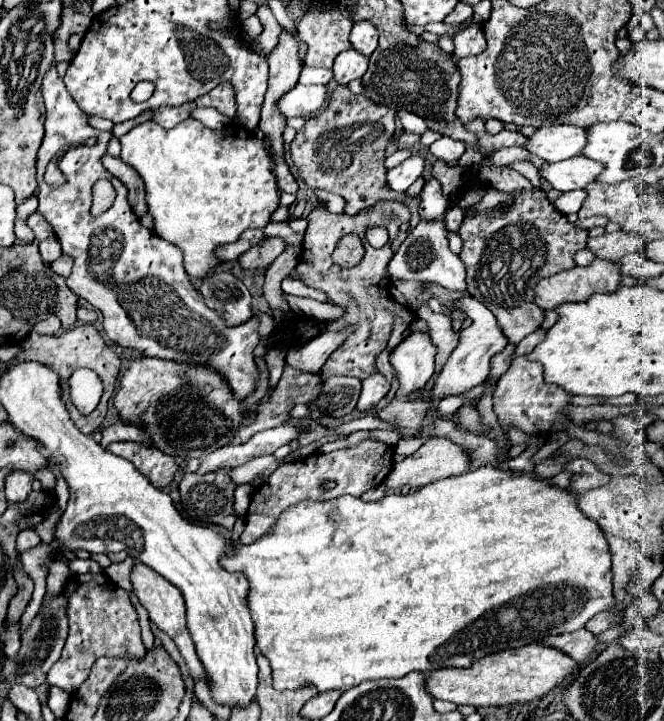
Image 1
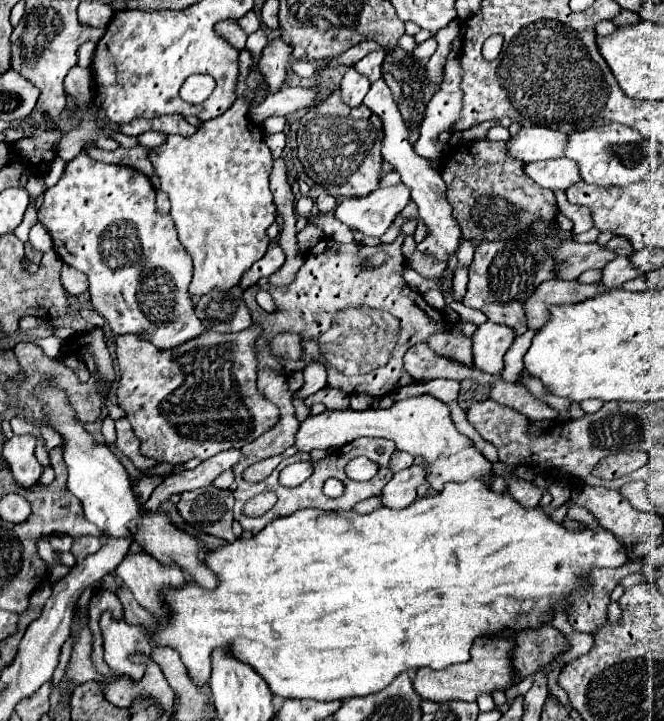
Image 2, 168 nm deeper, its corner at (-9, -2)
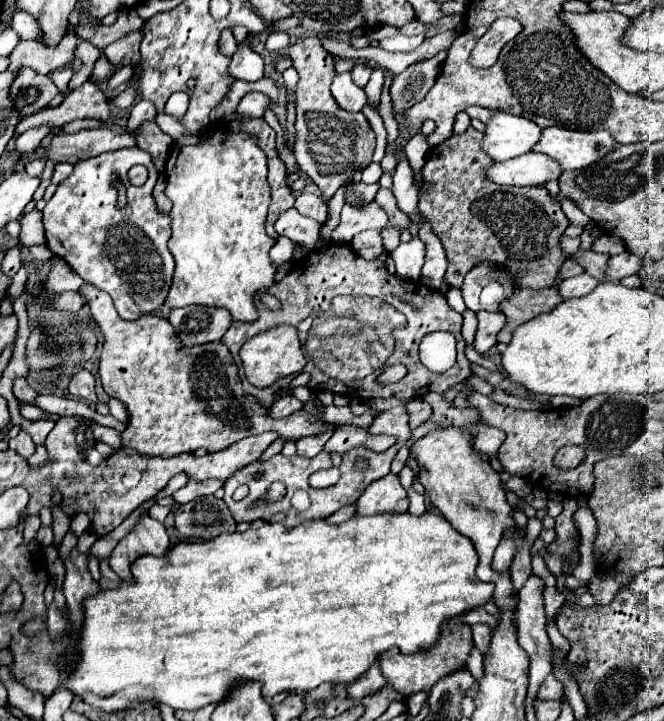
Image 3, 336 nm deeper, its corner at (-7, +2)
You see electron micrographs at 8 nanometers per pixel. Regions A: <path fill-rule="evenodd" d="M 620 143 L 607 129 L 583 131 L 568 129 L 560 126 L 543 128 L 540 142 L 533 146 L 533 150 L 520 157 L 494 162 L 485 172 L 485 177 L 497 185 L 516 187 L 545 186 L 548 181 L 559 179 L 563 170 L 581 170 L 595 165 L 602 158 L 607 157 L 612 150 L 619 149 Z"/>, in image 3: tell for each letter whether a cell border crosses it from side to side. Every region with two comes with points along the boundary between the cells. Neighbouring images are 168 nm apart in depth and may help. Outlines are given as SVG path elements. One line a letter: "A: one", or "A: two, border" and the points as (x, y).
A: two, border (533, 150), (548, 154), (563, 169)

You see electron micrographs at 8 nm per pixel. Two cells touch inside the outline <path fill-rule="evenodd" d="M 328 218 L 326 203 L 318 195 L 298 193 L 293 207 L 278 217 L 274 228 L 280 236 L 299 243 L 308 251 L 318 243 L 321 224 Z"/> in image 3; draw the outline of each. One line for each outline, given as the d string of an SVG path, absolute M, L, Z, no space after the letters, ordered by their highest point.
M298 193L295 195L295 202L293 207L303 215L315 219L318 223L324 223L328 218L328 210L326 203L318 195L311 195L308 193Z
M294 207L284 211L274 224L278 235L299 243L308 251L315 249L319 239L320 227L321 223L315 219L303 217Z

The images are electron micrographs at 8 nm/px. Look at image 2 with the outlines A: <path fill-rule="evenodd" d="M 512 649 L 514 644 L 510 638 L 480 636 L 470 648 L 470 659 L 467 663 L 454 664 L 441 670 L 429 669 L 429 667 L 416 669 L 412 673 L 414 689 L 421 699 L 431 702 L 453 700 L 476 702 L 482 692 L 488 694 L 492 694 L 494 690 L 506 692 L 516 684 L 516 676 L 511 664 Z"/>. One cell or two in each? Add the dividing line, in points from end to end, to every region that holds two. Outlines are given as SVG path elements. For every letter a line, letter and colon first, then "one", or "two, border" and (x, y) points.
A: one

